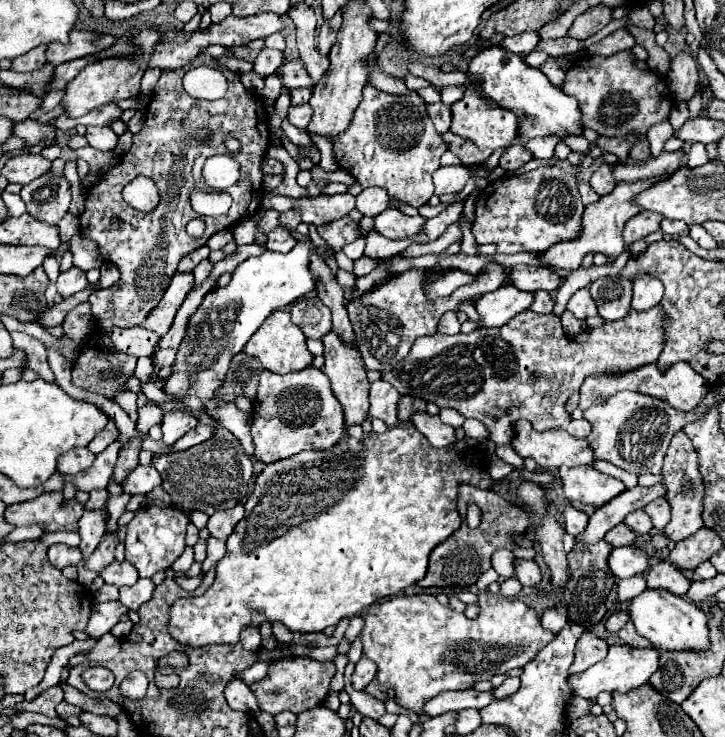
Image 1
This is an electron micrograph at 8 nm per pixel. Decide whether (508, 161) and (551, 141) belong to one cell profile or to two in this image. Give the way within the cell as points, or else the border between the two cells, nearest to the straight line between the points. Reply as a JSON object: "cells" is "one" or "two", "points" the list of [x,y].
{"cells":"two","points":[[521,140],[523,148],[526,148],[533,155],[533,158]]}

